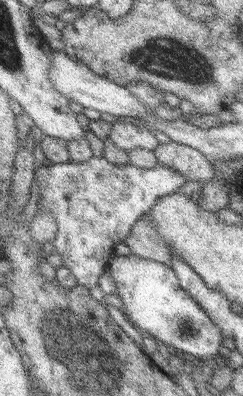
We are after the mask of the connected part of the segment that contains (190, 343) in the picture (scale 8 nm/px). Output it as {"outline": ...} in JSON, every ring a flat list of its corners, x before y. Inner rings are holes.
{"outline":[[135,255,116,256,109,262,106,273,111,275,117,295,123,301,125,318,143,335,163,341,180,355,193,355,202,362,217,363,222,331,213,325,207,313,178,285,171,267]]}

